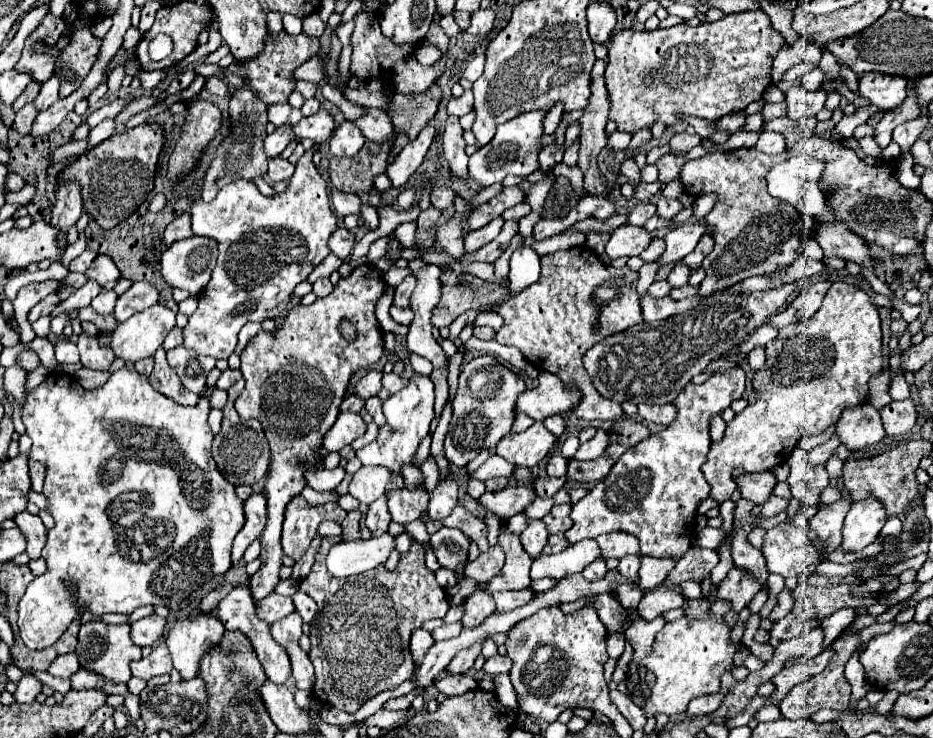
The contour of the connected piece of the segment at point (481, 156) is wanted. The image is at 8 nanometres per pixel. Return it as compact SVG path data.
M533 109L529 113L517 115L515 119L503 123L497 127L497 133L493 141L481 149L475 151L475 155L469 157L469 175L475 177L481 185L493 185L503 181L505 175L519 175L527 177L533 171L539 169L537 155L541 151L541 135L543 135L543 119L547 111L545 109Z

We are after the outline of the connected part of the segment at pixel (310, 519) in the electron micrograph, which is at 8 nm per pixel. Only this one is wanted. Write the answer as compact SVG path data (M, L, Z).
M301 495L293 497L293 501L285 509L285 521L283 521L283 551L291 559L301 559L301 555L307 551L309 543L313 541L317 527L321 521L337 521L341 523L345 519L347 511L343 511L337 503L325 503L325 505L309 505Z

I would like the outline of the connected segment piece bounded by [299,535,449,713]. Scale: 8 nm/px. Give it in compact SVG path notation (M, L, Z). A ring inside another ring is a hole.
M342 535L328 536L321 541L321 549L315 555L315 563L309 575L299 581L299 589L315 599L319 611L315 621L311 621L311 651L309 659L315 667L315 685L313 695L321 703L329 703L347 713L355 713L367 699L375 697L385 689L393 689L407 681L413 675L413 659L409 653L409 637L411 631L421 627L427 619L441 619L449 611L447 595L437 585L435 575L425 567L425 551L413 541L407 555L401 557L397 569L393 573L385 571L385 567L371 569L367 573L335 579L327 573L326 556L335 544L343 540Z

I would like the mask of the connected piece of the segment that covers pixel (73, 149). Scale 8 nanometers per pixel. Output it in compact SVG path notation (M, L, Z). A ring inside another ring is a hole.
M79 139L79 141L71 141L71 143L65 143L63 147L59 147L57 151L53 151L53 163L57 161L63 161L63 159L69 159L69 157L77 157L77 155L83 155L91 149L89 145L89 139Z

